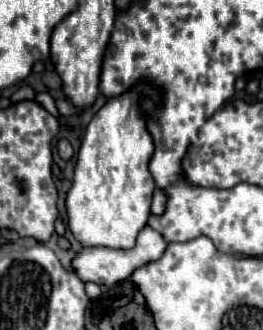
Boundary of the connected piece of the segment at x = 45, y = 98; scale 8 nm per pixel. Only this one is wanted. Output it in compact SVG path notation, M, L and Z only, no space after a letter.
M37 93L35 101L40 103L40 105L42 105L42 107L44 107L44 109L46 109L46 111L48 111L48 113L51 115L55 116L56 118L60 117L55 101L49 93Z

